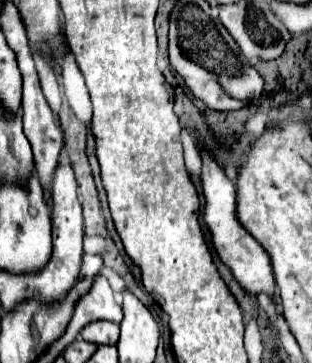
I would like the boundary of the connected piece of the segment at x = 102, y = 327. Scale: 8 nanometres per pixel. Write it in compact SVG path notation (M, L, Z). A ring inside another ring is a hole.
M91 322L81 330L81 338L93 344L115 344L119 338L119 326L113 322Z

